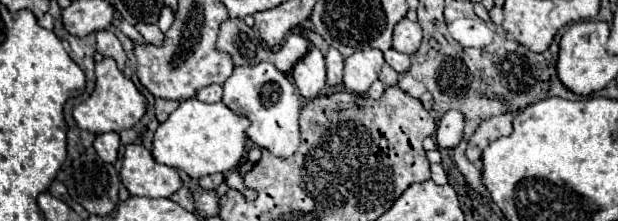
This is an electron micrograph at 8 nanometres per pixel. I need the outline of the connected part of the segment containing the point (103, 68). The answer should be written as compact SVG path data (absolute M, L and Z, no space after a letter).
M104 58L102 62L96 64L96 88L88 100L74 108L74 120L82 130L88 130L92 134L120 132L132 128L146 114L146 108L148 108L146 98L134 86L134 82L118 70L114 60Z

